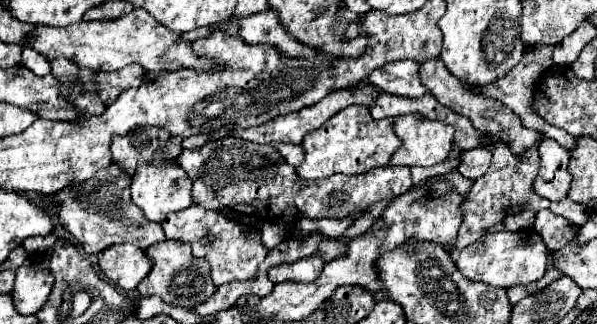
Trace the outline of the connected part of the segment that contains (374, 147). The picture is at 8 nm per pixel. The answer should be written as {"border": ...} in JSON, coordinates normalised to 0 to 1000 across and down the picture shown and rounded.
{"border":[[[585,324],[575,336],[575,349],[564,349],[541,386],[541,398],[531,398],[528,410],[518,410],[508,429],[511,460],[511,497],[497,522],[501,546],[508,552],[544,552],[561,534],[595,540],[611,534],[628,515],[648,515],[655,478],[668,460],[672,435],[658,404],[655,367],[625,367],[618,336],[608,324]]]}

